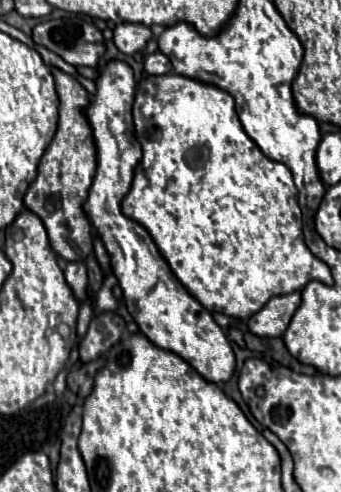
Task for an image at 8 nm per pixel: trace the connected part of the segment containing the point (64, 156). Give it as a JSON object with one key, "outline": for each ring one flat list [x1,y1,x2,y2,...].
{"outline":[[51,67,51,73,55,77,57,95,61,101,59,123,51,145,39,161,39,175,25,193,25,207,39,215,47,229,49,243,57,255,61,255,65,261,83,261,93,251,91,223,83,211,83,203,89,195,89,187,97,169,97,147,85,115,85,107,89,107,89,95,75,77,63,73,57,67]]}

